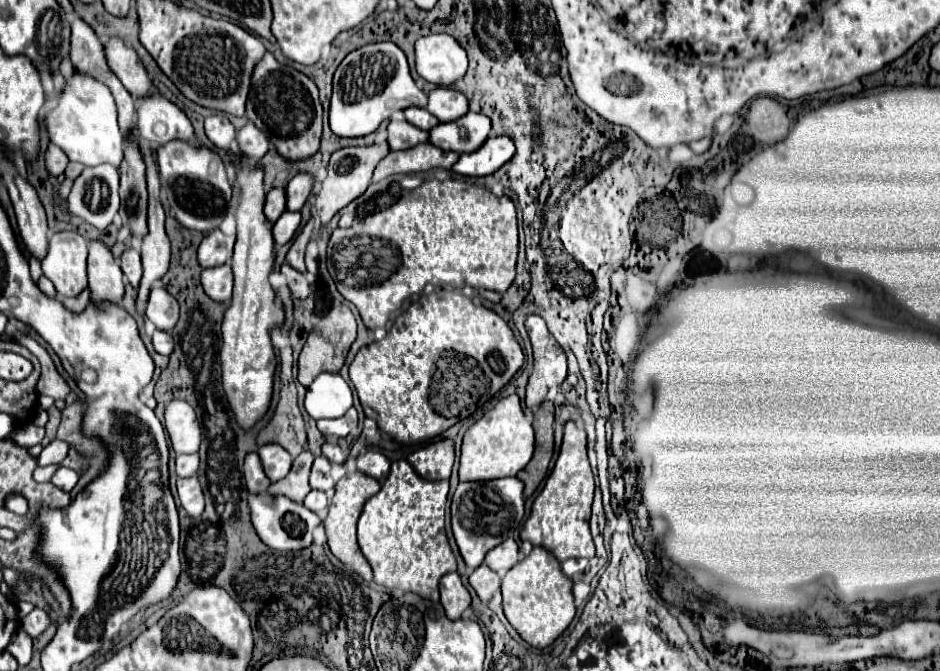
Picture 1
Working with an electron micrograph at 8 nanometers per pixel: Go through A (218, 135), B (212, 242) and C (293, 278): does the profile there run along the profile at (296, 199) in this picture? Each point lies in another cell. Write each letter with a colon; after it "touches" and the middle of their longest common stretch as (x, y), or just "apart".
A: apart
B: apart
C: apart

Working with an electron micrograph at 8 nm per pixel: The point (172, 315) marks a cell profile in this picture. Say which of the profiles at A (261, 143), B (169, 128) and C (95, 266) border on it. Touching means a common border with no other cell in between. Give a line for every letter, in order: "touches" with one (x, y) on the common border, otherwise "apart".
A: apart
B: apart
C: apart

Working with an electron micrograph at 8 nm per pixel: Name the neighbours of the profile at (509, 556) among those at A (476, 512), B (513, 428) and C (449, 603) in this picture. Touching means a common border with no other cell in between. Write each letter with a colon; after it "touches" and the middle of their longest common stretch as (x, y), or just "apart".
A: touches (494, 547)
B: apart
C: apart

